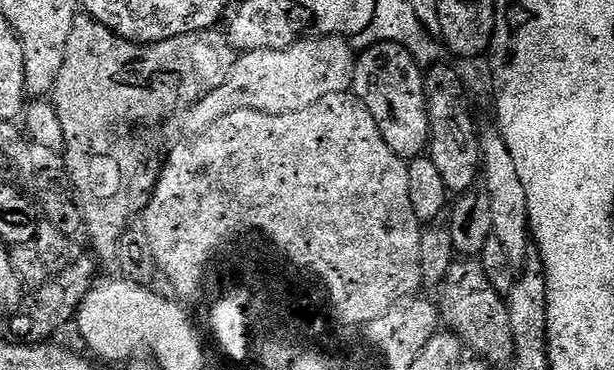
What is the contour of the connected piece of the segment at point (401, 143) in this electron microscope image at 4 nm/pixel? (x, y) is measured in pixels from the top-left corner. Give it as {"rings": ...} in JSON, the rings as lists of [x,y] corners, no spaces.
{"rings":[[[376,42],[369,50],[359,51],[350,71],[350,90],[357,102],[364,106],[378,124],[378,132],[399,158],[411,160],[421,157],[428,148],[428,101],[424,95],[424,74],[415,62],[393,42]]]}

